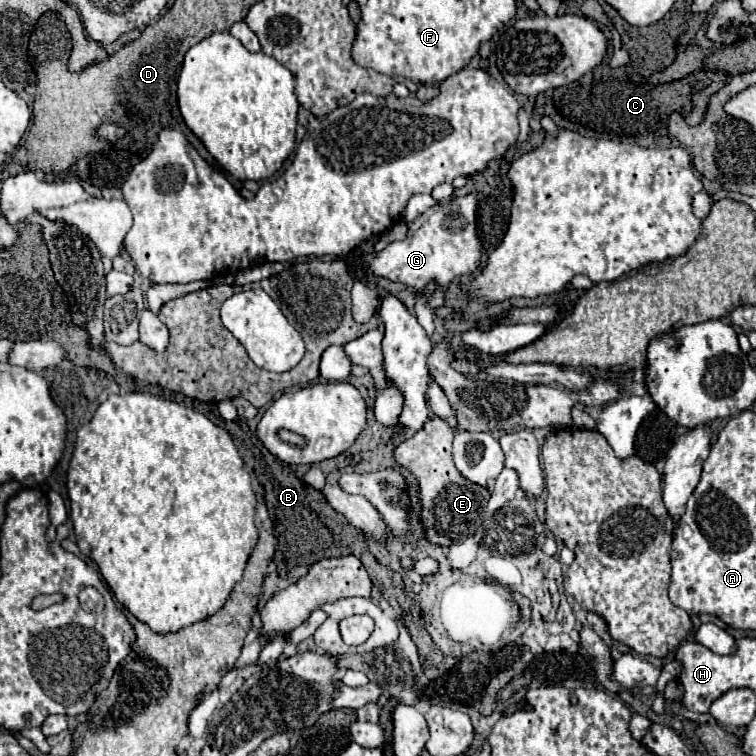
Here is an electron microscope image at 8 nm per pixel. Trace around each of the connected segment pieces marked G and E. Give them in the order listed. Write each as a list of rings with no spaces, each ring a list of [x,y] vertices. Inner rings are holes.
[[[474,195],[456,197],[446,205],[436,205],[418,215],[408,229],[408,237],[400,243],[390,243],[374,257],[366,255],[372,271],[378,277],[406,283],[418,293],[424,291],[428,279],[436,279],[440,285],[448,285],[454,277],[466,275],[476,269],[480,259],[480,243],[476,235],[476,199]]]
[[[430,419],[424,429],[404,439],[396,451],[394,461],[400,467],[406,467],[420,483],[420,501],[422,501],[422,523],[426,535],[436,545],[452,545],[462,537],[476,531],[478,521],[486,513],[490,499],[488,489],[478,487],[464,479],[452,461],[452,431],[440,419]]]

